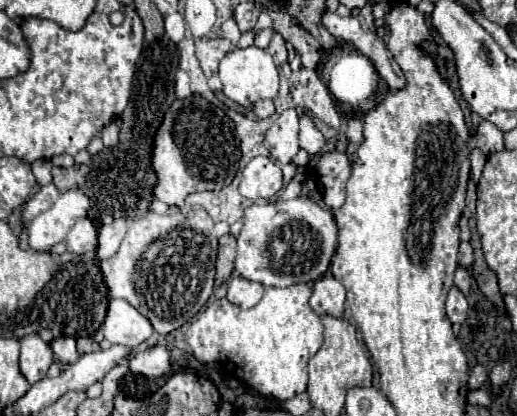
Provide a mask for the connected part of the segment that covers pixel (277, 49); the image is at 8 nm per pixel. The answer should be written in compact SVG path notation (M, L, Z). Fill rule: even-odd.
M274 32L274 36L272 36L272 40L270 40L266 50L272 54L276 66L282 66L286 62L286 56L288 56L286 54L286 42L284 42L284 38L278 32Z

